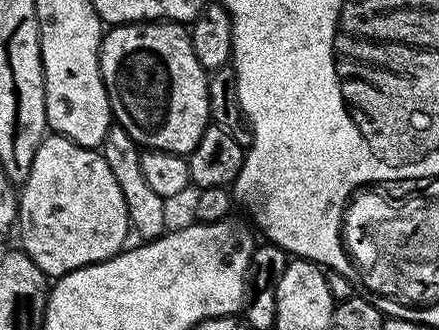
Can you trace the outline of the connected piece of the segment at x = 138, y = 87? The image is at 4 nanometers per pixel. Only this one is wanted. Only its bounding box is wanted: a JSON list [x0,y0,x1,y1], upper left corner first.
[99,21,211,157]

